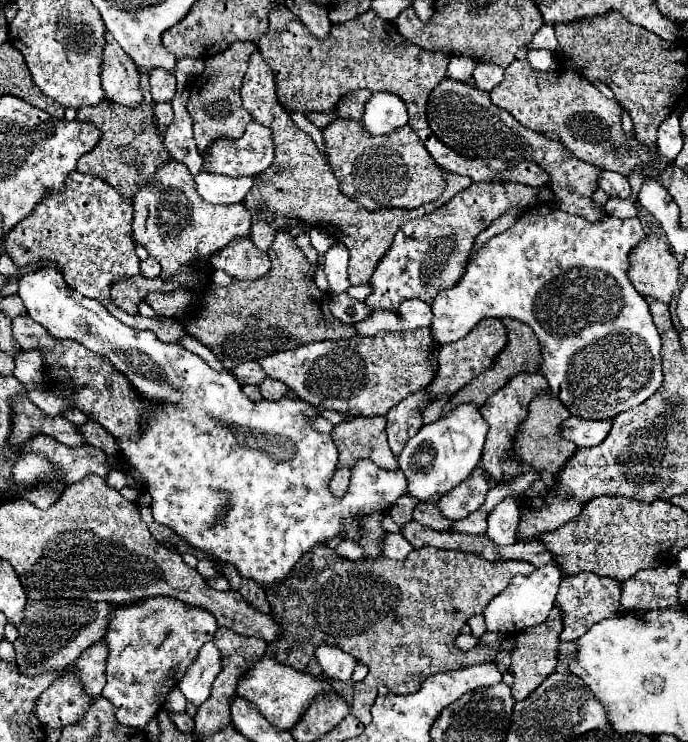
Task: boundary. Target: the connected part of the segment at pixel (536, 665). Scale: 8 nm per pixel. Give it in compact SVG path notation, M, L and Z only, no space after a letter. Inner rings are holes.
M553 606L549 620L545 620L543 624L539 624L537 628L529 628L521 634L515 636L515 650L511 652L511 666L509 666L509 674L515 678L511 690L513 690L513 698L515 700L523 700L527 698L549 674L555 672L555 666L559 662L559 634L563 630L563 618L561 618L561 610L557 606Z

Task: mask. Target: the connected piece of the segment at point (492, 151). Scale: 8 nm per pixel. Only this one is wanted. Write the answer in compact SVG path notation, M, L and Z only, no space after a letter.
M443 78L437 88L429 96L427 106L427 122L431 132L451 150L465 158L501 158L501 160L531 160L539 164L549 174L547 186L555 194L555 204L567 214L575 214L585 218L587 222L599 222L607 216L601 206L595 206L593 192L597 180L597 166L585 164L559 142L549 140L545 134L529 130L519 124L507 110L497 108L489 100L489 92L479 90L477 86L457 82L451 78Z

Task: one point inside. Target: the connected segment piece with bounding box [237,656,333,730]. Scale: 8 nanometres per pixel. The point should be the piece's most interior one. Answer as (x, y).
(282, 695)

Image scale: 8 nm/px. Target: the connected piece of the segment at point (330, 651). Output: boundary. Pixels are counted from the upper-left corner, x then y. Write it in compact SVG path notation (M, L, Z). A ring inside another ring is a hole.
M329 644L317 646L315 658L329 680L349 680L355 668L355 658L351 658L341 648L335 648Z

